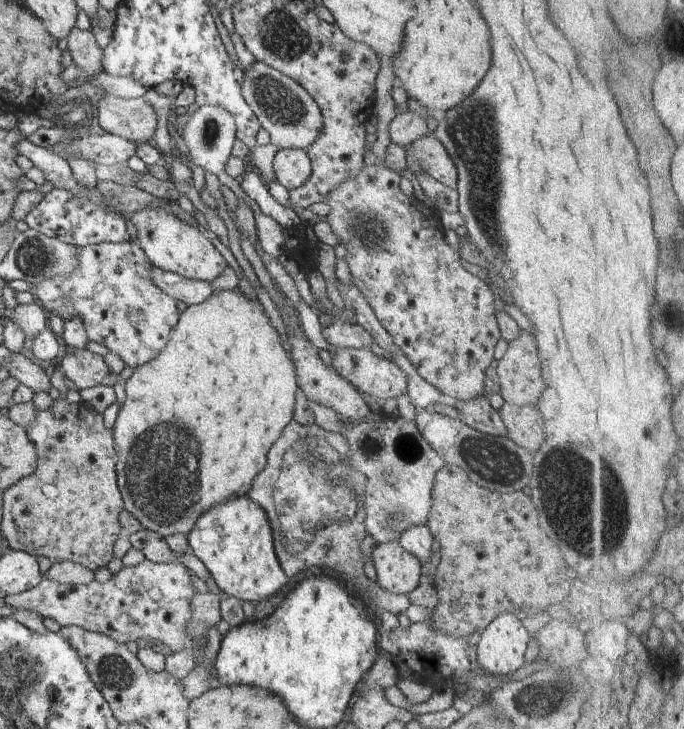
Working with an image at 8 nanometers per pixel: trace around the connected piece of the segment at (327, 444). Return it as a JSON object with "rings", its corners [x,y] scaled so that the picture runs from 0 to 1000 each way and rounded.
{"rings":[[[428,578],[412,593],[409,602],[390,621],[389,642],[374,653],[370,667],[380,672],[380,678],[395,678],[401,669],[401,697],[392,697],[389,708],[398,727],[399,749],[409,778],[425,796],[456,776],[480,776],[491,785],[503,785],[506,793],[518,801],[529,801],[529,807],[544,804],[544,798],[532,786],[534,767],[529,760],[529,741],[538,733],[529,705],[523,705],[529,686],[535,684],[537,657],[525,647],[512,642],[512,617],[506,601],[488,593],[480,593],[465,586],[461,580],[443,584]]]}

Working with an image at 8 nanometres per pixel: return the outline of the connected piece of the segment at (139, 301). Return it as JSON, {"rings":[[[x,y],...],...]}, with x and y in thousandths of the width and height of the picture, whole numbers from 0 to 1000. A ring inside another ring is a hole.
{"rings":[[[199,331],[120,336],[114,339],[114,368],[102,376],[85,376],[56,387],[51,391],[53,406],[70,433],[82,432],[92,440],[117,436],[132,468],[173,486],[183,503],[199,506],[237,484],[263,435],[256,412],[222,385],[222,366]]]}

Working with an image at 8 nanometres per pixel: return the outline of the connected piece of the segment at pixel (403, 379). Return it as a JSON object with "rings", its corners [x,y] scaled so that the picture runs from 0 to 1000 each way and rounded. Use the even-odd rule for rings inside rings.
{"rings":[[[488,477],[485,490],[487,505],[512,527],[520,529],[528,539],[554,546],[557,551],[567,546],[580,547],[595,538],[596,519],[594,513],[572,494],[563,488],[556,490],[547,486],[539,477],[518,479],[518,477]]]}

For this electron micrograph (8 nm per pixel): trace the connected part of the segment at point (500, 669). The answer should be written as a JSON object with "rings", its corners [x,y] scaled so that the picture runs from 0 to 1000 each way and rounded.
{"rings":[[[732,840],[705,866],[697,883],[700,912],[719,927],[754,922],[766,911],[775,870],[763,857],[762,844]]]}

